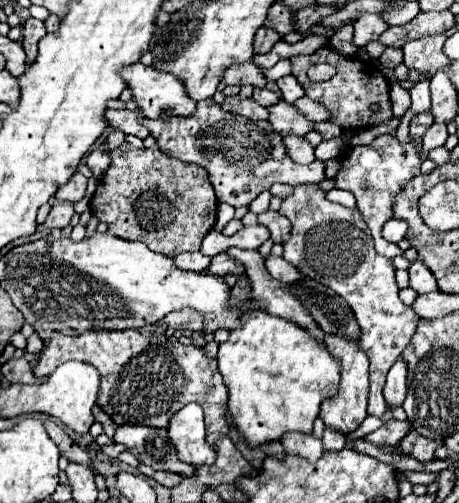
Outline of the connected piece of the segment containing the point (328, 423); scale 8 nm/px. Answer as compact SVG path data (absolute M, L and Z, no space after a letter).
M327 335L325 337L325 345L331 351L331 355L341 363L341 383L339 383L339 391L335 399L329 399L321 405L321 419L325 423L325 427L339 431L343 435L353 433L363 419L367 417L367 395L369 395L369 359L363 351L357 349L357 341L349 341L337 335Z

